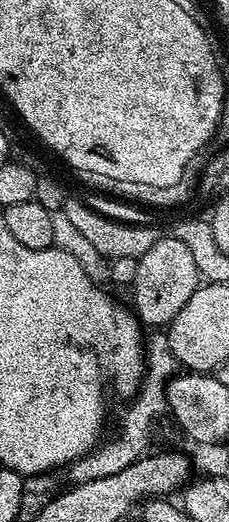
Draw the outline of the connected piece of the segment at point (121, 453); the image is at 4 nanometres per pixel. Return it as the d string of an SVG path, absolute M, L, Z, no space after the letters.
M161 330L150 336L145 342L145 375L142 377L141 386L137 395L130 399L130 404L123 416L119 434L109 442L104 441L96 446L87 455L81 456L68 465L65 470L66 481L70 485L95 481L96 478L110 477L119 474L127 466L139 460L150 449L148 448L153 436L155 418L166 407L165 390L174 376L178 375L180 364L171 351L168 335Z

